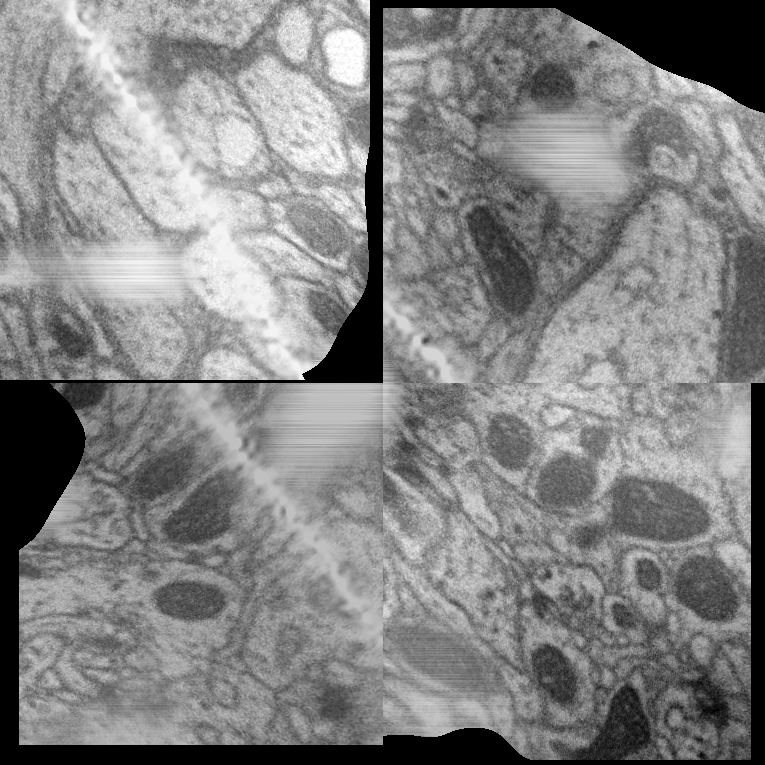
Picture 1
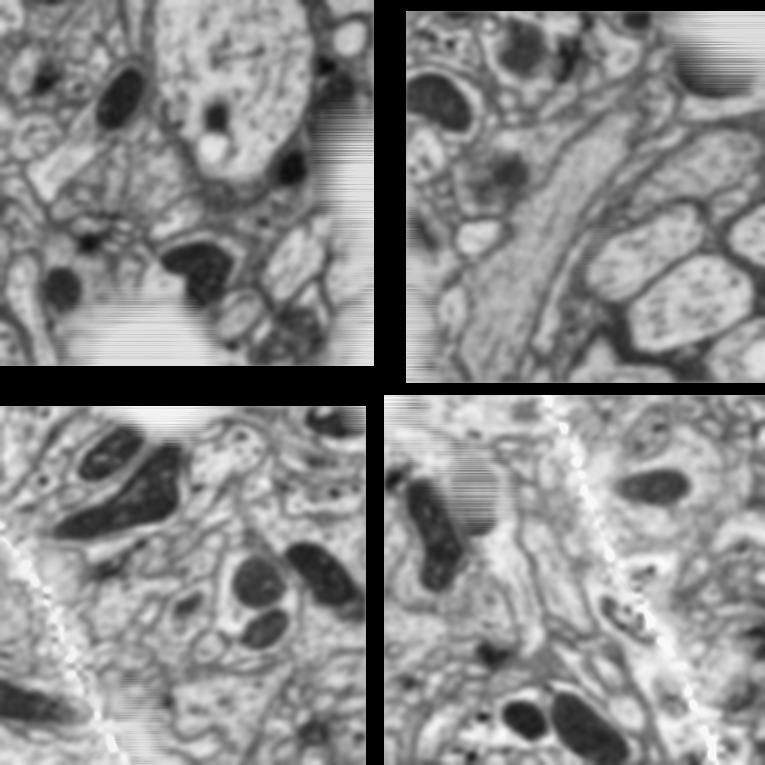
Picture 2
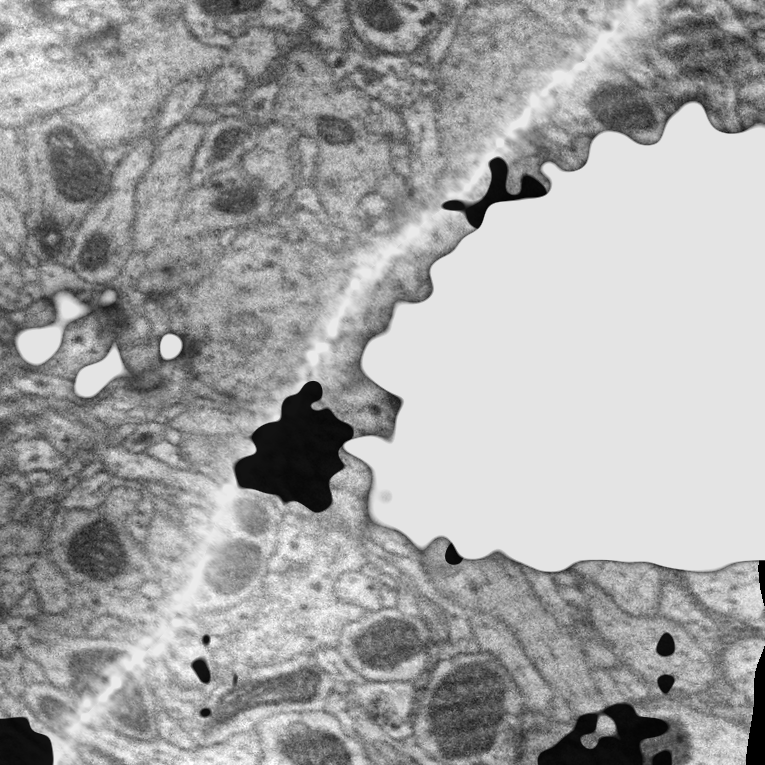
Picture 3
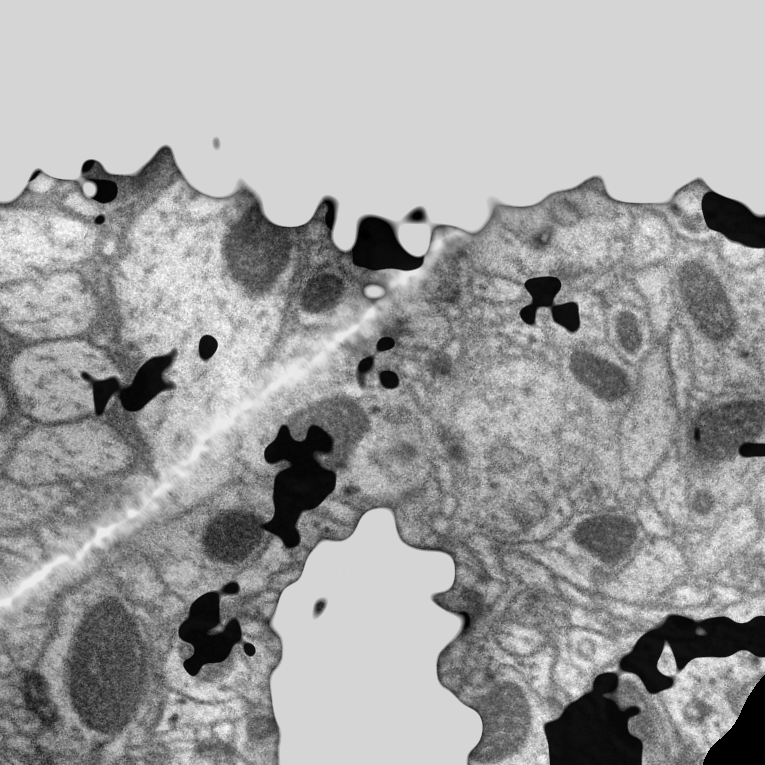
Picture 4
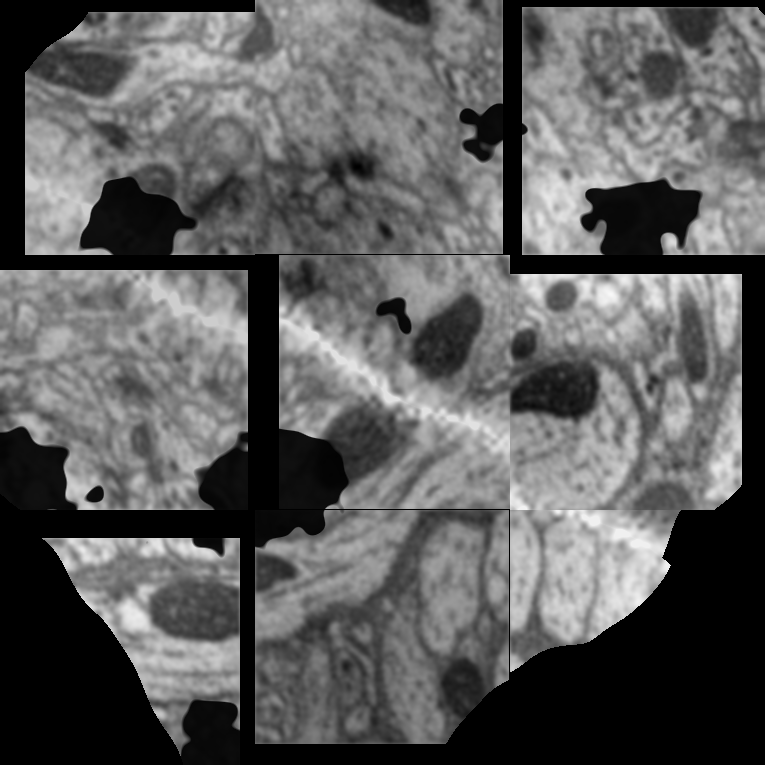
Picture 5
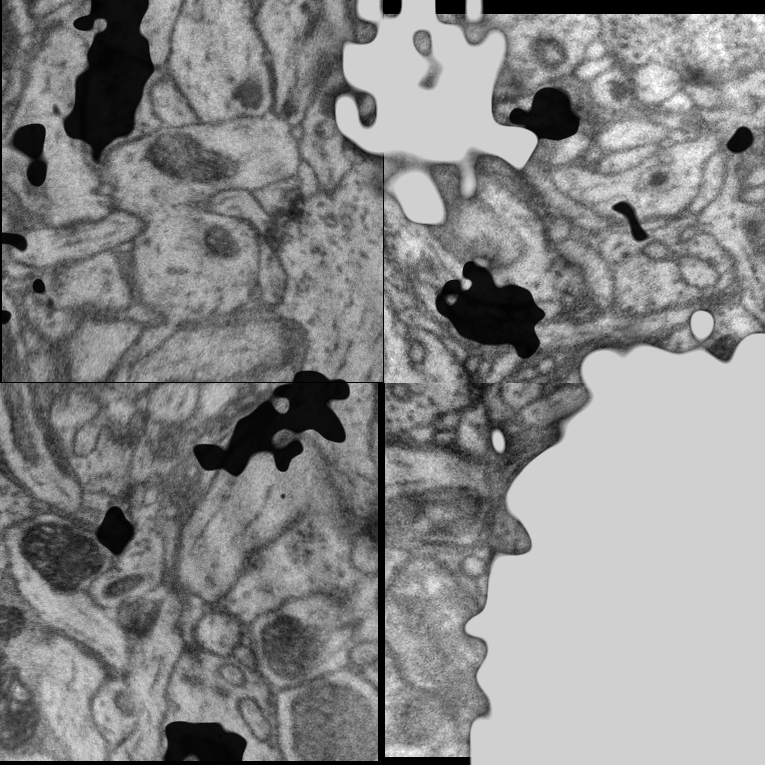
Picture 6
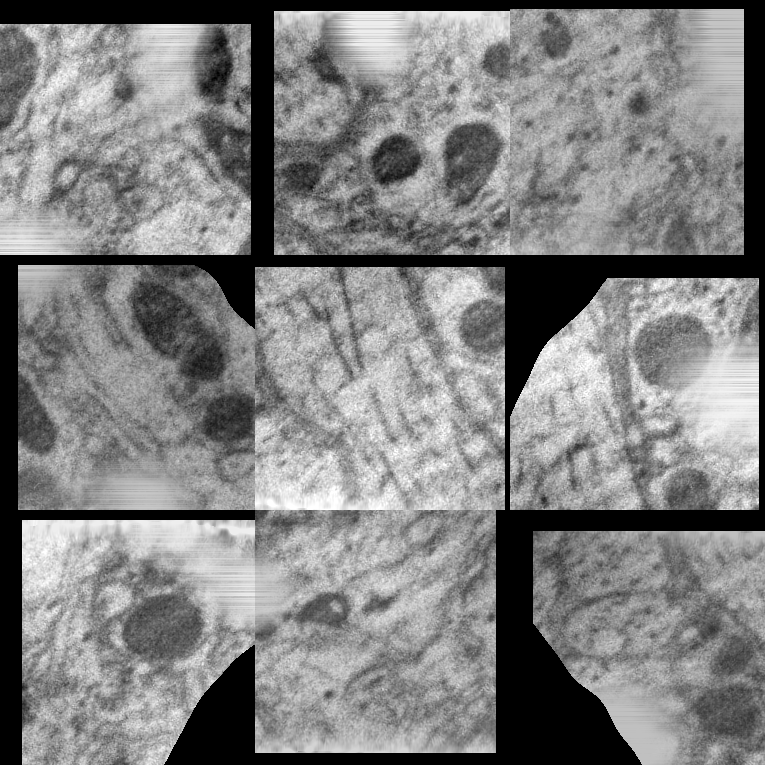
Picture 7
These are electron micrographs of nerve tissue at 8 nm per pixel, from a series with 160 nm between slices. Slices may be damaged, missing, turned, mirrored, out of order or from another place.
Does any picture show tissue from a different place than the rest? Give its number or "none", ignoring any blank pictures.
6

